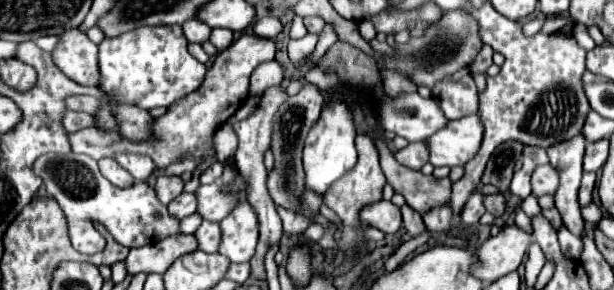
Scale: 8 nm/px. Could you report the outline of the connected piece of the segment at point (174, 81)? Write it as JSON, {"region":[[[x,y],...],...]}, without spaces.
{"region":[[[142,26],[122,32],[114,38],[106,36],[98,44],[98,88],[104,92],[100,98],[98,114],[94,114],[94,126],[100,130],[118,130],[114,118],[114,102],[138,106],[142,110],[168,108],[178,98],[198,90],[202,78],[206,78],[206,64],[192,58],[186,50],[188,42],[180,26]]]}

